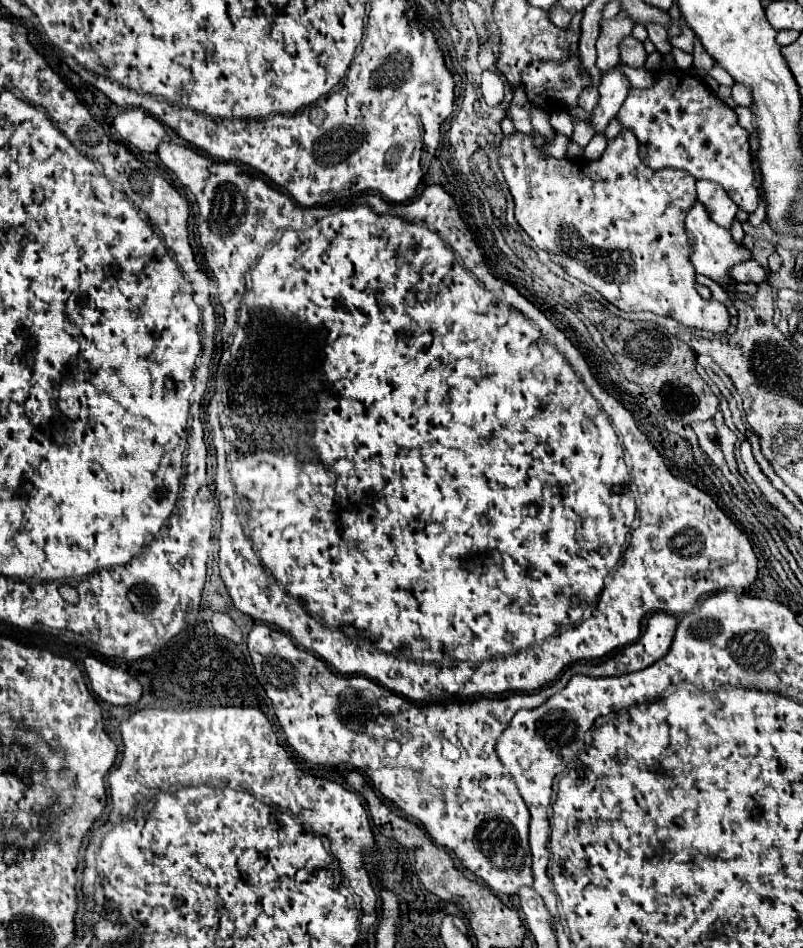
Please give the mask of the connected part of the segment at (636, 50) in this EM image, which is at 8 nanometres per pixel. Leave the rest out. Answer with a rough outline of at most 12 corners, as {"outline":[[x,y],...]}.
{"outline":[[621,39],[619,57],[625,65],[643,67],[647,53],[641,41]]}

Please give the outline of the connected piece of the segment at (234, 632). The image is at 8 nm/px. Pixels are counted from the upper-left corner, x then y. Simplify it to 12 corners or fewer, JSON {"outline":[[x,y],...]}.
{"outline":[[213,613],[217,635],[241,643],[241,629],[227,613]]}

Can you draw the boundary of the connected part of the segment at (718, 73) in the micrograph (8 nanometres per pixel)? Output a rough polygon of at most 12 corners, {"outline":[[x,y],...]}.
{"outline":[[715,67],[707,75],[713,77],[719,85],[733,87],[735,81],[727,71]]}

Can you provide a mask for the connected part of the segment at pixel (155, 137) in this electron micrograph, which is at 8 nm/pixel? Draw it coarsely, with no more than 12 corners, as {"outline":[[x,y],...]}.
{"outline":[[143,109],[119,113],[113,125],[141,151],[155,151],[163,125]]}

